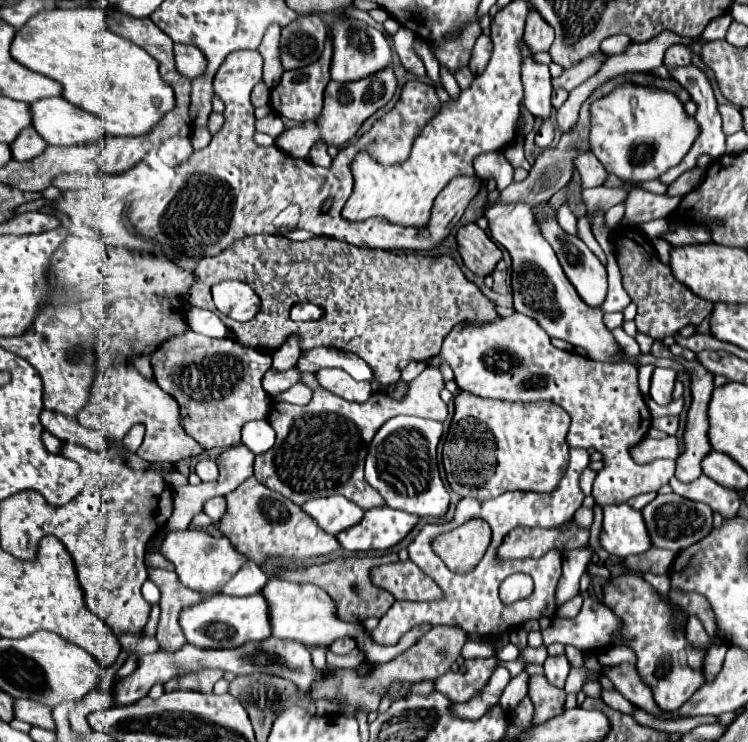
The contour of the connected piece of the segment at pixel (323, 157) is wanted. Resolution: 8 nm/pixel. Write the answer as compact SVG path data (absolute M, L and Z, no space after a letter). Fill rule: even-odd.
M316 143L316 147L308 155L308 161L312 161L314 165L320 165L320 167L330 167L332 165L332 157L328 155L324 143Z

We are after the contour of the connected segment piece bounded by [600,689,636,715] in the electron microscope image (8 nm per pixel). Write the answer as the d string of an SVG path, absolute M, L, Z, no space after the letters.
M602 689L600 699L602 699L608 707L612 707L612 709L616 709L616 711L620 711L620 713L634 715L634 711L636 711L636 707L634 707L628 699L624 699L622 693L616 691L616 689Z

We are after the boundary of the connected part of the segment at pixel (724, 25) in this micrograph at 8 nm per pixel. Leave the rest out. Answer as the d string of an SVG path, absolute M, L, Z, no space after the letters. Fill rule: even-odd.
M726 13L726 15L722 15L720 19L714 19L714 23L710 23L710 25L704 29L702 37L704 37L706 41L716 41L716 39L722 41L722 39L726 37L726 31L728 31L730 23L732 23L732 19L730 19L730 15Z

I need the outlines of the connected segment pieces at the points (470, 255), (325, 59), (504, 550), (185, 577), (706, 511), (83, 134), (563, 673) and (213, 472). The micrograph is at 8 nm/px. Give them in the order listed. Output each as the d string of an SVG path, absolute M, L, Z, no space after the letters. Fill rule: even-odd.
M468 223L458 229L456 247L458 247L458 253L460 253L464 265L480 277L490 275L494 271L496 263L503 257L498 245L486 235L486 231L476 227L474 223ZM462 239L467 241L465 249L462 249Z
M326 41L326 47L318 61L314 61L306 67L282 73L280 83L272 89L270 107L276 115L282 115L282 117L288 117L294 121L312 121L322 111L322 99L324 99L322 95L324 95L328 81L330 81L330 41Z
M574 521L551 529L516 527L500 543L497 558L499 560L537 559L552 549L564 553L566 549L586 545L588 539L590 539L590 529L584 529Z
M162 529L154 539L148 541L146 549L154 549L154 543L158 543L158 553L164 555L170 563L174 563L178 579L188 589L216 595L236 573L238 569L248 563L250 559L236 551L236 547L226 537L212 537L206 531L200 529L184 529L184 531L168 531Z
M668 493L668 495L656 495L654 501L650 501L644 509L642 509L642 517L652 541L652 547L658 549L670 549L674 553L684 551L686 547L702 541L712 529L712 519L714 519L714 511L706 505L706 503L698 503L698 501L690 501L684 499L676 493Z
M46 97L30 103L30 115L36 133L48 145L86 145L98 141L104 135L102 121L96 115L78 109L76 105L68 103L64 97Z
M554 655L544 661L544 671L546 671L546 679L554 685L554 687L564 687L564 681L568 677L568 671L570 671L570 665L568 665L568 659L564 655Z
M200 459L198 463L196 463L196 467L194 467L194 471L196 471L196 475L202 479L202 481L212 481L212 479L216 479L218 477L218 467L216 467L216 463L212 461L212 459Z

